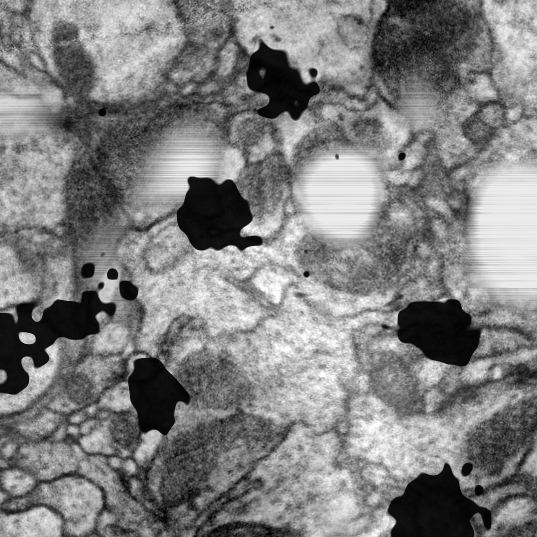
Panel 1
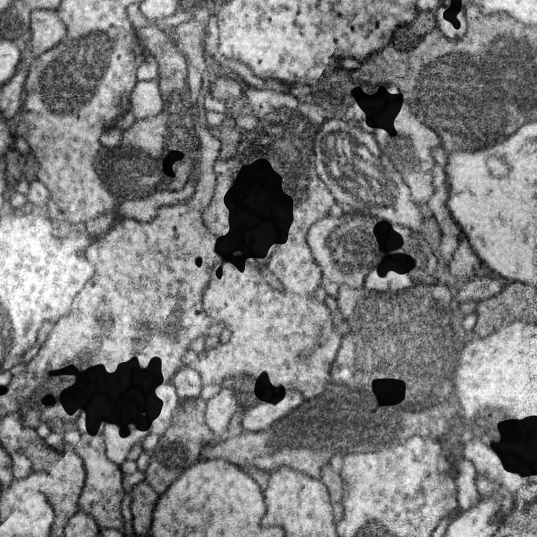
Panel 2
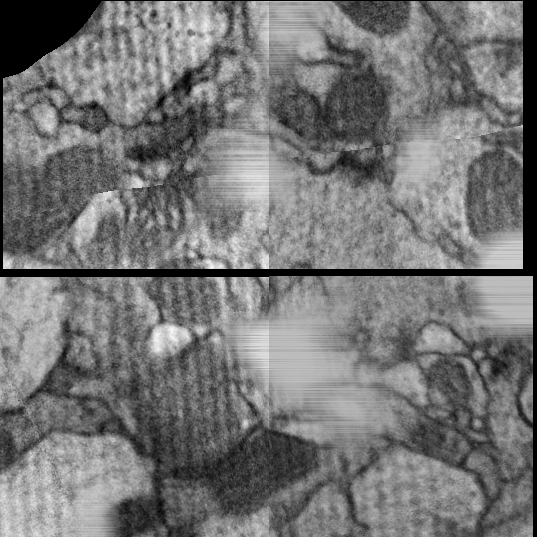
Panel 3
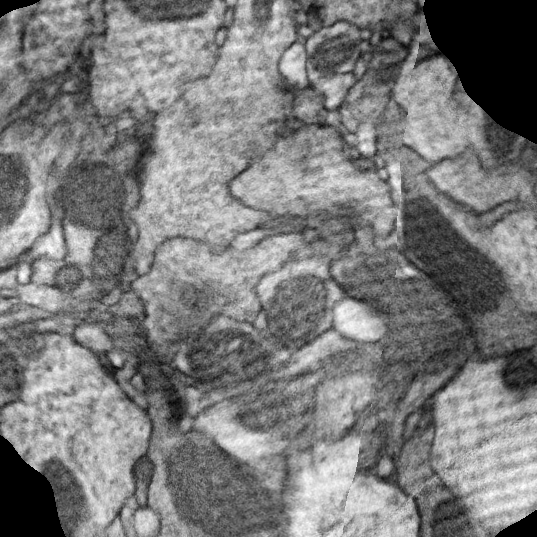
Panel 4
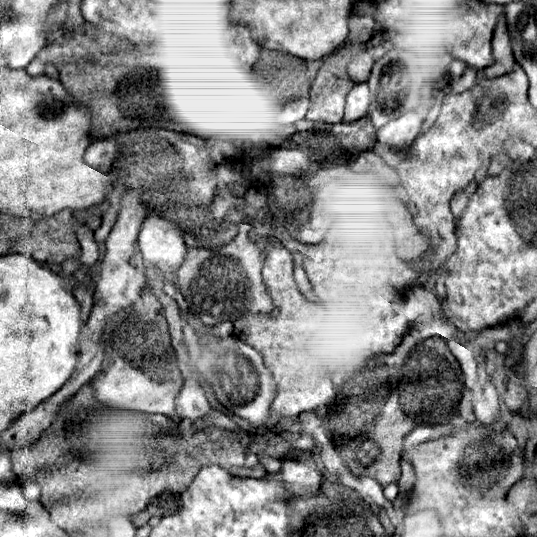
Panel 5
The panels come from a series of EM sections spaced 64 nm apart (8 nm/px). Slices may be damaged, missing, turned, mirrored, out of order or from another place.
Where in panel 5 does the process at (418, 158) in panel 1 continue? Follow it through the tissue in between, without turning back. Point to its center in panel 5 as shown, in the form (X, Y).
(191, 404)

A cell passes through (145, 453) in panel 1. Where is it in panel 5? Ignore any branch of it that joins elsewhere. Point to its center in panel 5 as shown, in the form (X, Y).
(401, 133)

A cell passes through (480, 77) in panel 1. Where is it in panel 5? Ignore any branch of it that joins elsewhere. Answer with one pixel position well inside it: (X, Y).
(122, 533)

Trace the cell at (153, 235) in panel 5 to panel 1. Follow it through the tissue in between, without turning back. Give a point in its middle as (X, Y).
(231, 165)

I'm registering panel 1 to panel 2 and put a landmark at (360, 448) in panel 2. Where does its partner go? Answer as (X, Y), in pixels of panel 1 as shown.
(68, 204)

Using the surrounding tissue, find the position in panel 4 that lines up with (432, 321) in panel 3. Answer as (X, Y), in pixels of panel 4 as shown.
(277, 66)

